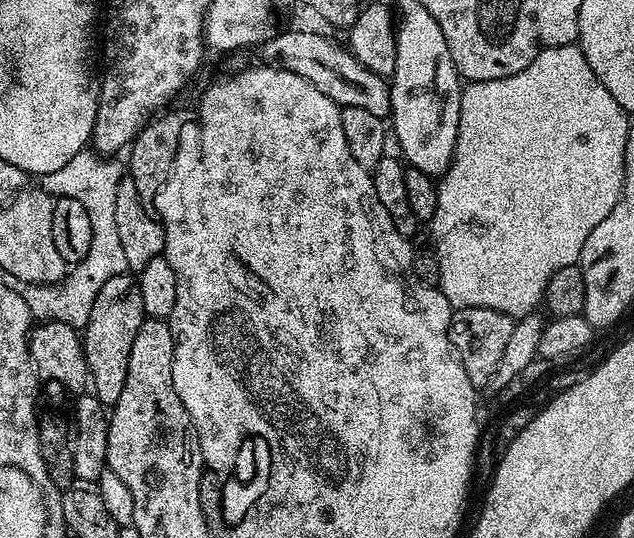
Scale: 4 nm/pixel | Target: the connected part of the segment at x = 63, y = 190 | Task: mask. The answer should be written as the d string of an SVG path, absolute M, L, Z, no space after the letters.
M86 150L73 156L64 167L56 172L44 174L40 187L54 198L78 200L88 211L92 221L92 245L85 260L76 263L66 278L58 283L30 283L24 295L32 319L36 321L55 321L69 324L75 330L83 331L89 322L89 312L97 300L98 292L106 281L128 271L128 261L122 249L121 236L118 235L114 219L114 205L117 201L117 185L126 177L126 165L113 158L104 159L94 151Z

